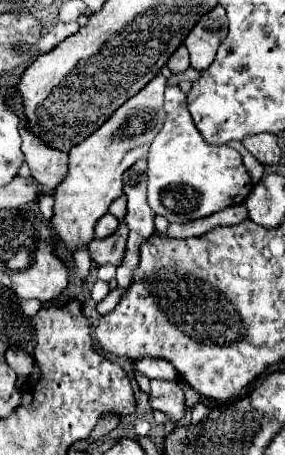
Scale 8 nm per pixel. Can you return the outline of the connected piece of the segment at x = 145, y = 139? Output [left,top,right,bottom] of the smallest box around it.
[54,74,166,250]

